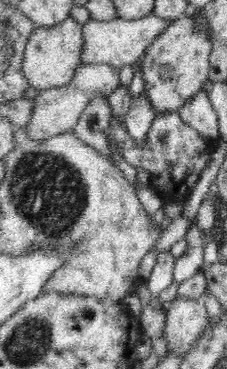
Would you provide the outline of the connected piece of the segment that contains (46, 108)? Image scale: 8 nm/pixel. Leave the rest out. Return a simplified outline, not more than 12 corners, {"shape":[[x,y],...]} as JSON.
{"shape":[[81,64],[68,84],[33,98],[30,137],[72,130],[92,98],[121,86],[120,69]]}

